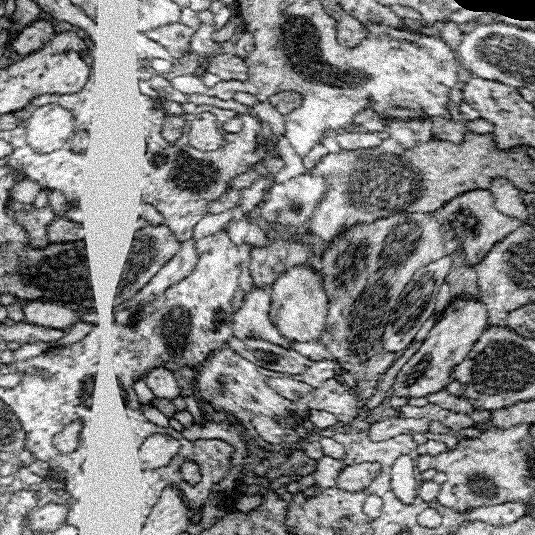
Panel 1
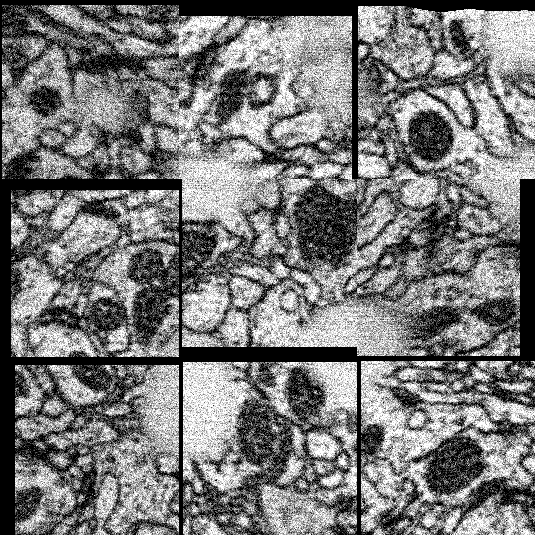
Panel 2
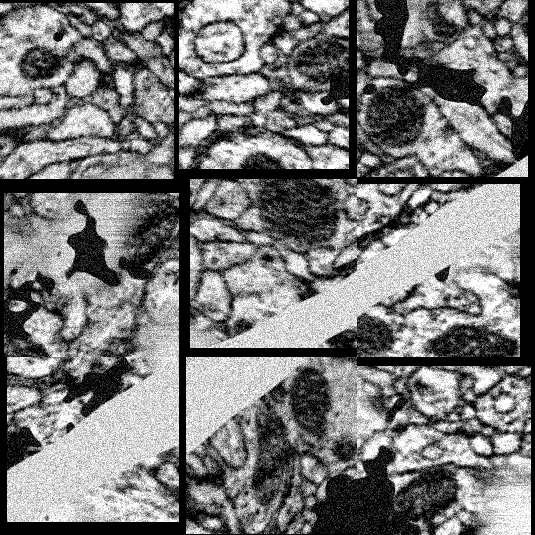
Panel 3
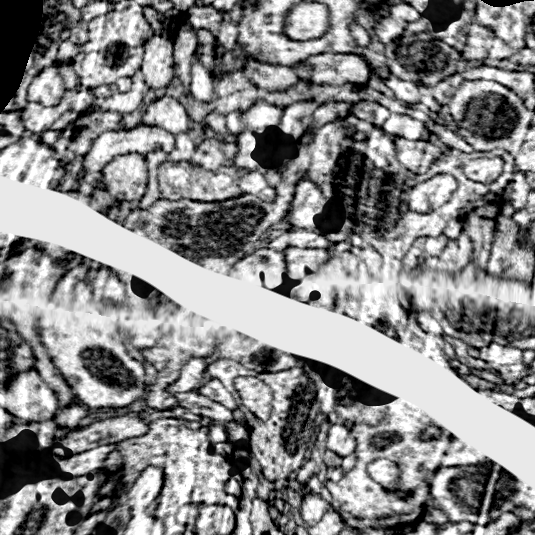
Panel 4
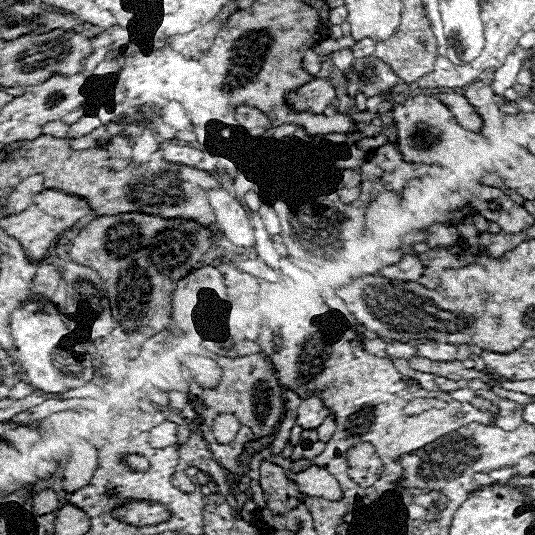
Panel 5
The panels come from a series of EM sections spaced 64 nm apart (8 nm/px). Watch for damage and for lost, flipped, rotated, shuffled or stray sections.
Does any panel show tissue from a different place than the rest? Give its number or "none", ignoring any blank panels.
none

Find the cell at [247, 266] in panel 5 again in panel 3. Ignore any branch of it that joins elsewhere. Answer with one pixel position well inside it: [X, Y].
[205, 230]

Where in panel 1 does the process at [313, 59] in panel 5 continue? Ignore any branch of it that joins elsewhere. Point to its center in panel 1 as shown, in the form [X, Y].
[245, 46]

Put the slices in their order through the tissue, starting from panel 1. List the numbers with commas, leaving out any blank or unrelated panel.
1, 5, 2, 4, 3

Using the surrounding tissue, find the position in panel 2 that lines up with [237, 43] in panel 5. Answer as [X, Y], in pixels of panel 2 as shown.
[217, 82]

